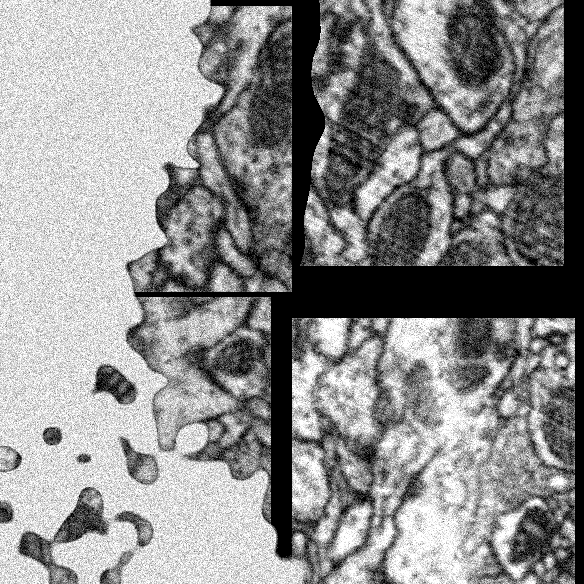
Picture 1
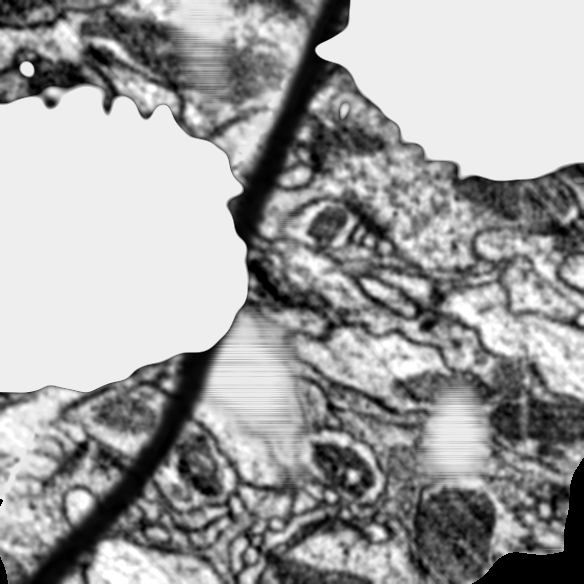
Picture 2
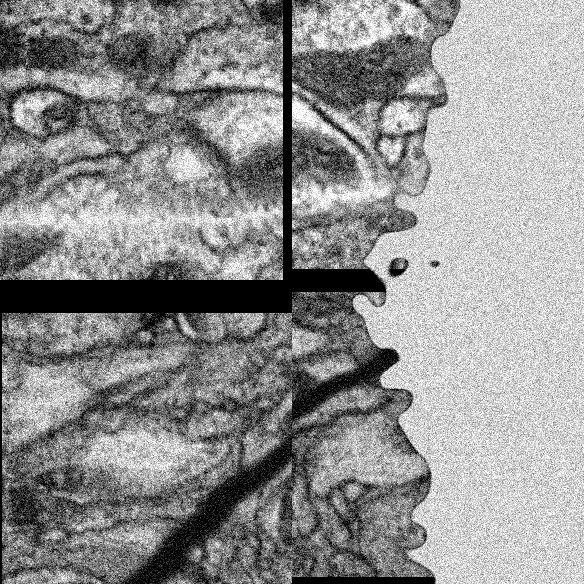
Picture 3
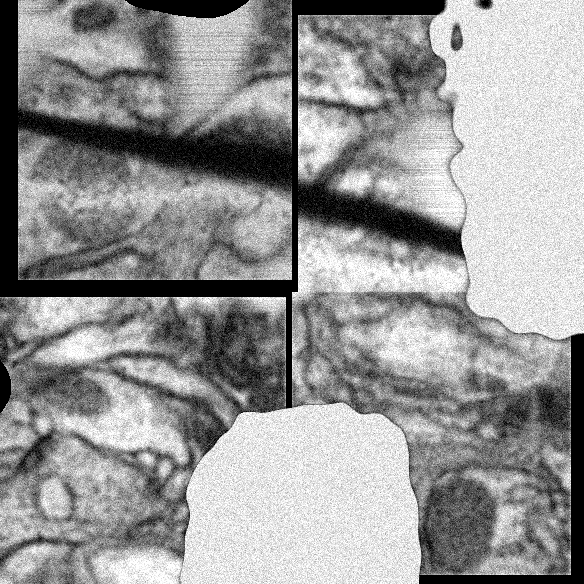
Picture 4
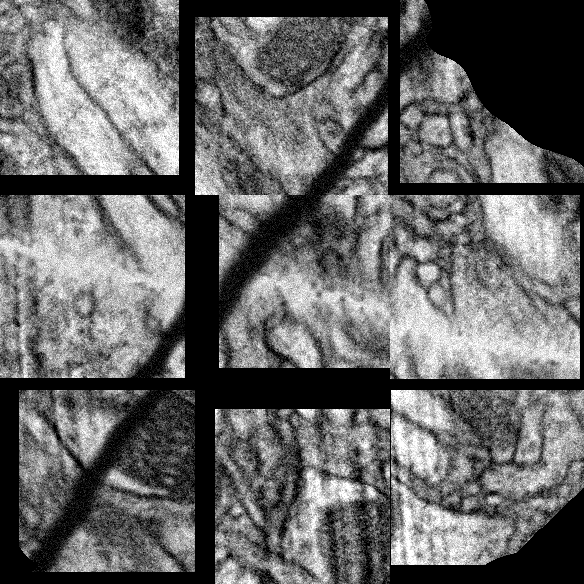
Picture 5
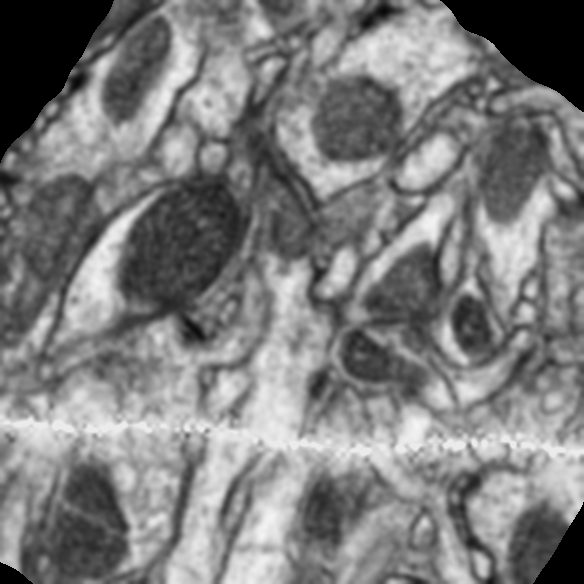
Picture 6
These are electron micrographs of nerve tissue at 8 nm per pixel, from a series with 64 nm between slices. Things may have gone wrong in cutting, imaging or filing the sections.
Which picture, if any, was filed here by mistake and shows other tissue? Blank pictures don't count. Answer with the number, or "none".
none

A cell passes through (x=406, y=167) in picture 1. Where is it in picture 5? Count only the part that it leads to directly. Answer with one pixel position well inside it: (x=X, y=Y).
(x=185, y=540)

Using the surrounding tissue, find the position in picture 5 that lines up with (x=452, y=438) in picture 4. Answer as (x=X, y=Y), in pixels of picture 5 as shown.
(x=246, y=118)

